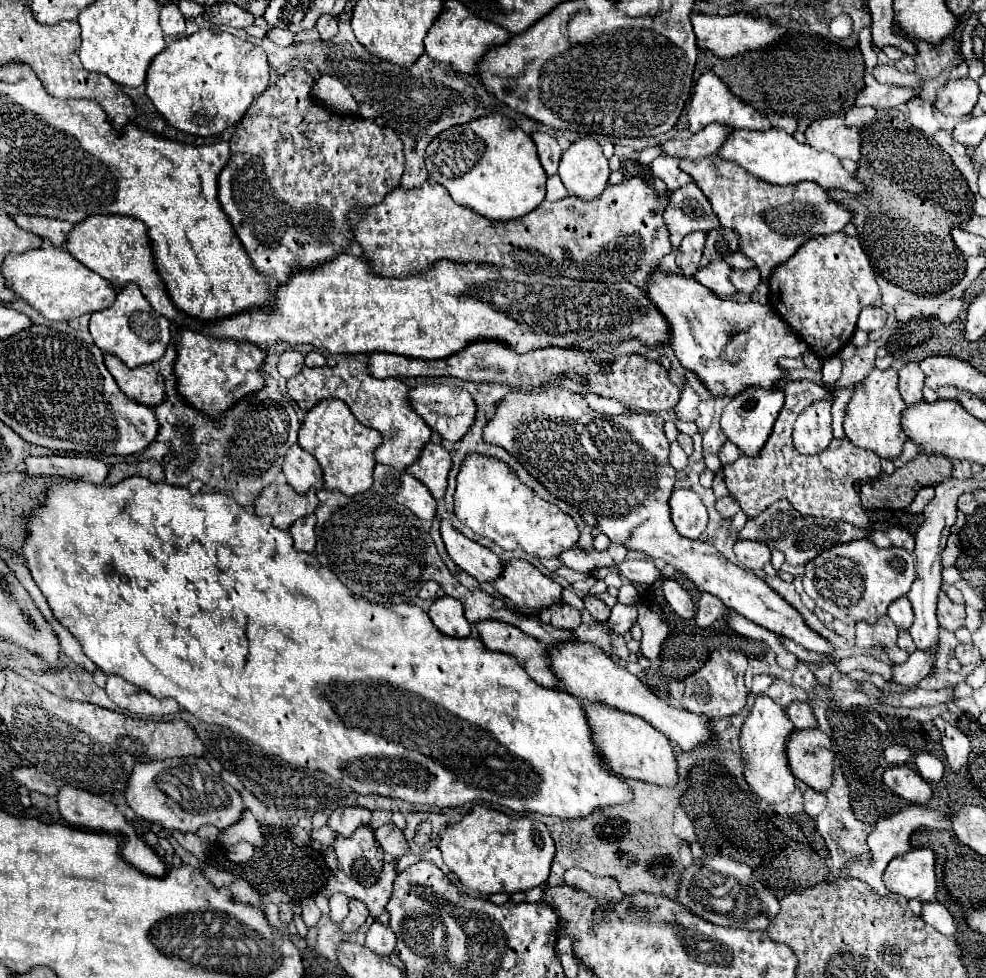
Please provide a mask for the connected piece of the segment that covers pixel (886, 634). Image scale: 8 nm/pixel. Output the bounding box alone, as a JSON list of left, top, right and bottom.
[856,616,908,664]

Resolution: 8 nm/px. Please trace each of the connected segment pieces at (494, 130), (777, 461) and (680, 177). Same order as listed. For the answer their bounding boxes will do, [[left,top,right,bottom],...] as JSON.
[[424,114,546,222],[722,380,880,528],[650,156,692,192]]

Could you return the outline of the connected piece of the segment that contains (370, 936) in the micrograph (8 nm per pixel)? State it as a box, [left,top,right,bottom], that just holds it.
[366,922,396,956]

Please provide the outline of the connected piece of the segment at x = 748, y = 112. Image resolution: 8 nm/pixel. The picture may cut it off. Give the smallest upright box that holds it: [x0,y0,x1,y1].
[688,72,770,134]

